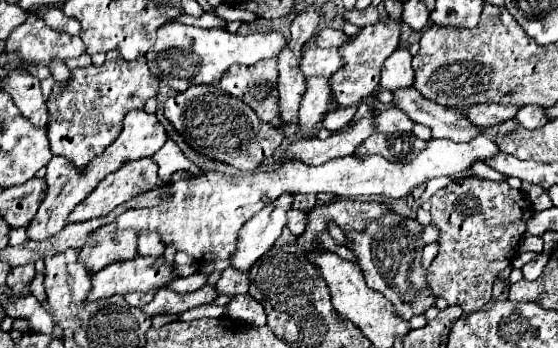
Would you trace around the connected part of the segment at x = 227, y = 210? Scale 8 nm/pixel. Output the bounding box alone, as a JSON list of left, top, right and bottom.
[77,118,521,274]

